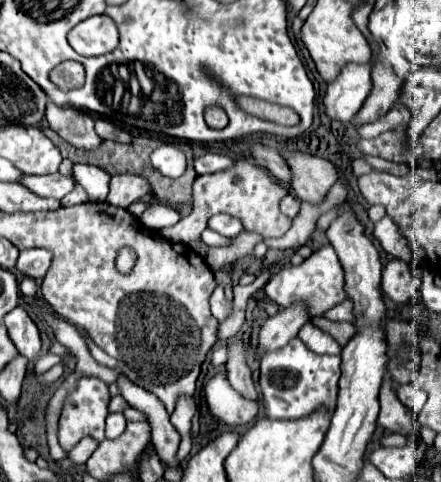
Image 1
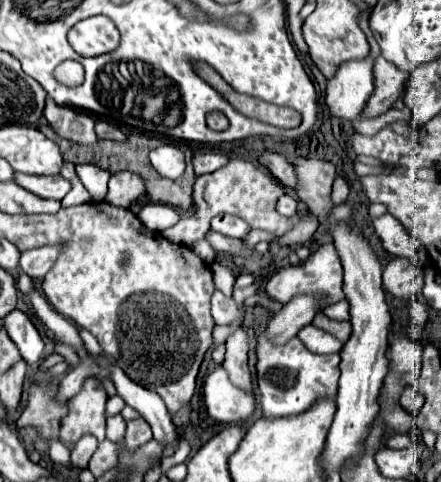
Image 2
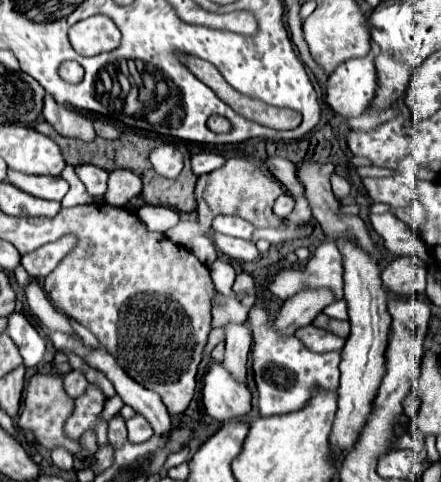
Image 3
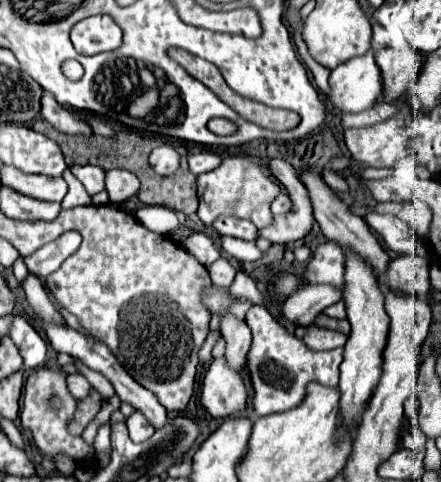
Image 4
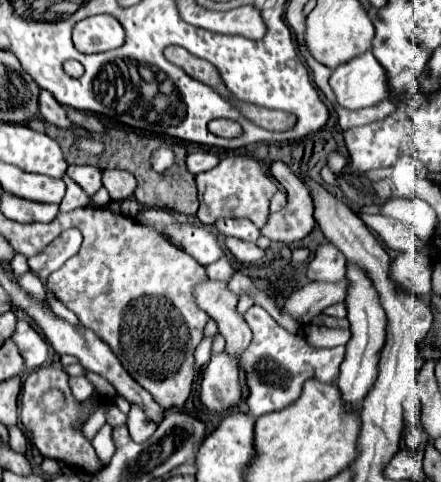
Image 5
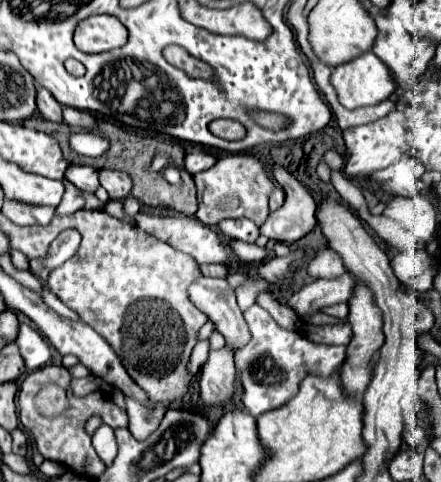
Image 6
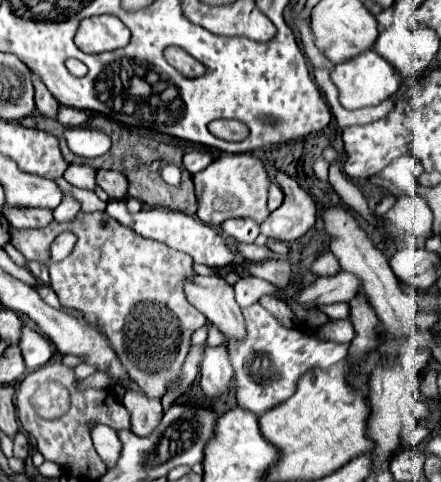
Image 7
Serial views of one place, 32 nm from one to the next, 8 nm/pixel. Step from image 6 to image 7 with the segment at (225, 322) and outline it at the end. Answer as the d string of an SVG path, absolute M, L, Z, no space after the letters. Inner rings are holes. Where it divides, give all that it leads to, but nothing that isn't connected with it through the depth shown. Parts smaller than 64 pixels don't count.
M194 276L186 284L186 296L226 338L242 340L246 336L244 316L234 300L234 288L224 278Z

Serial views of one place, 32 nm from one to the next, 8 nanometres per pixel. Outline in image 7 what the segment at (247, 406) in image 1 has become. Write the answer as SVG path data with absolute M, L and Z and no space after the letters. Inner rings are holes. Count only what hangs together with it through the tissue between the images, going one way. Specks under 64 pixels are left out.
M206 346L204 360L200 366L200 376L202 376L200 386L208 400L222 398L224 394L230 392L234 370L228 360L228 350L224 346L220 348Z

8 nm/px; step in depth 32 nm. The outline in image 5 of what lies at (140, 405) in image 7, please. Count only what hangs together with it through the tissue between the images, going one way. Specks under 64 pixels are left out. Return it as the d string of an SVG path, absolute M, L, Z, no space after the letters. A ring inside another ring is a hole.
M132 406L132 410L130 410L126 426L128 426L130 436L132 436L134 442L144 442L144 440L148 440L148 438L154 434L154 430L156 430L156 424L152 424L152 422L144 416L144 412L142 412L140 408L136 408L136 406Z

